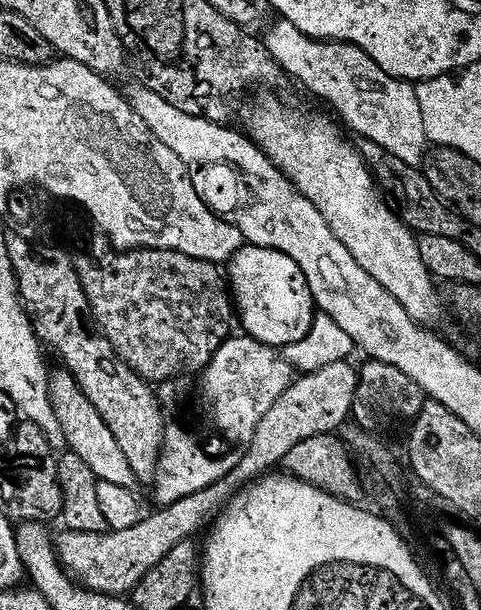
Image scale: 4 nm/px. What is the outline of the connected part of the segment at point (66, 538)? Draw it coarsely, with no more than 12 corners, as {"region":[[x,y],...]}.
{"region":[[302,372],[215,483],[131,527],[56,534],[57,560],[97,593],[128,594],[230,494],[307,435],[340,430],[359,376]]}

